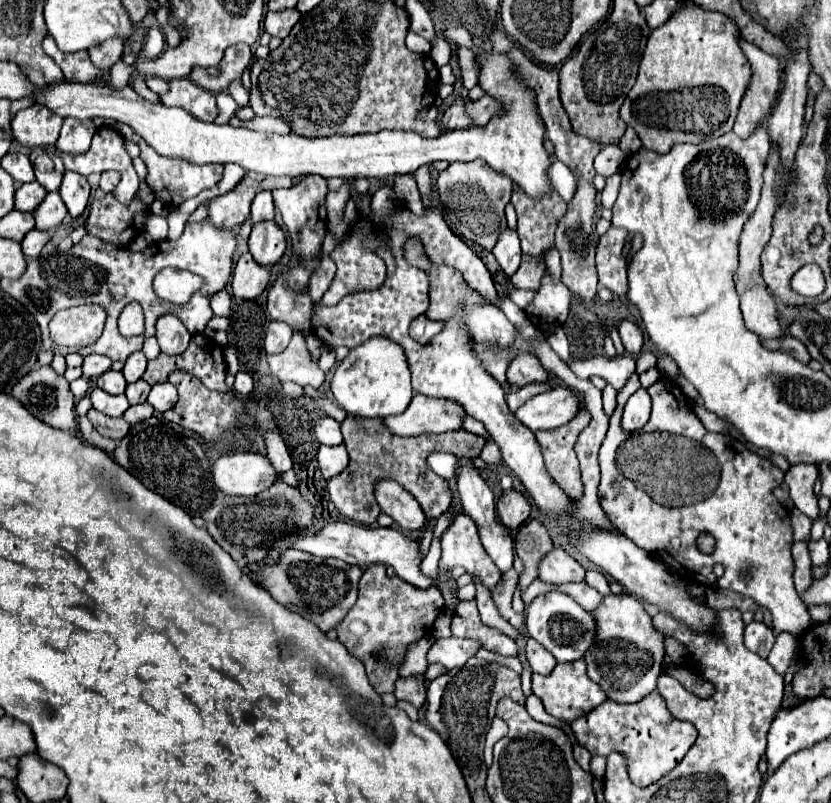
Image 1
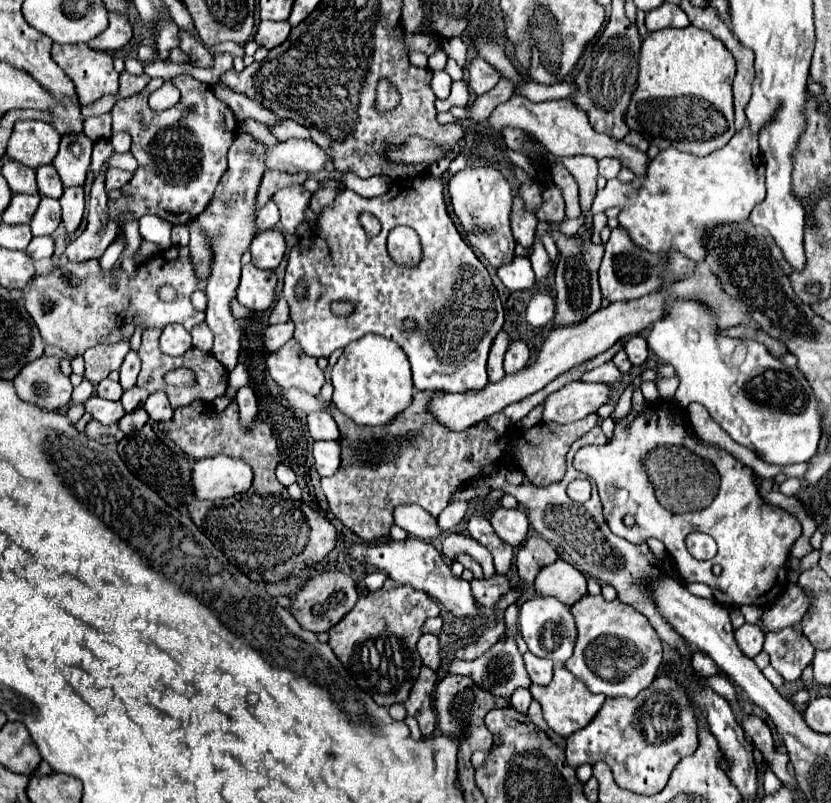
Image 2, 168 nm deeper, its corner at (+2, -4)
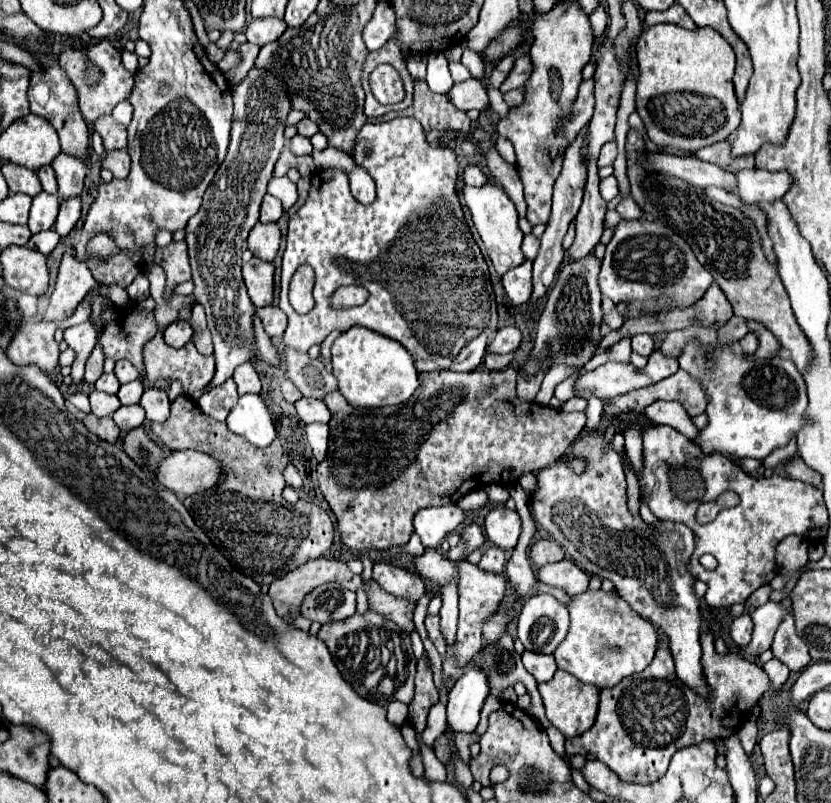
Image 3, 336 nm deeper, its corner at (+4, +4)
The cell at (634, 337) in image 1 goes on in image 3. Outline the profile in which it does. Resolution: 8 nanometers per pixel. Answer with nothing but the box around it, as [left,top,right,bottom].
[631,334,653,356]

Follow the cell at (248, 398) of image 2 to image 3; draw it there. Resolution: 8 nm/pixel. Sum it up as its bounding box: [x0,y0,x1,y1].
[227,394,275,448]

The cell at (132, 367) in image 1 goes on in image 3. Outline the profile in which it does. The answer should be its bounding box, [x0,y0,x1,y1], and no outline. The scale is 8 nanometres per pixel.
[115,360,139,384]

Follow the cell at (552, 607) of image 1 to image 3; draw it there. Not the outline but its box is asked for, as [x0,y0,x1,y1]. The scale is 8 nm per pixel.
[517,594,569,654]

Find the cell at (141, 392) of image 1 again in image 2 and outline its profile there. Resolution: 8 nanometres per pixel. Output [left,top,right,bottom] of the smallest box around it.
[121,386,149,412]

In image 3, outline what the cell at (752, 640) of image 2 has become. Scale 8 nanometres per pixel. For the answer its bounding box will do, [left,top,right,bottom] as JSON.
[731,612,753,648]

